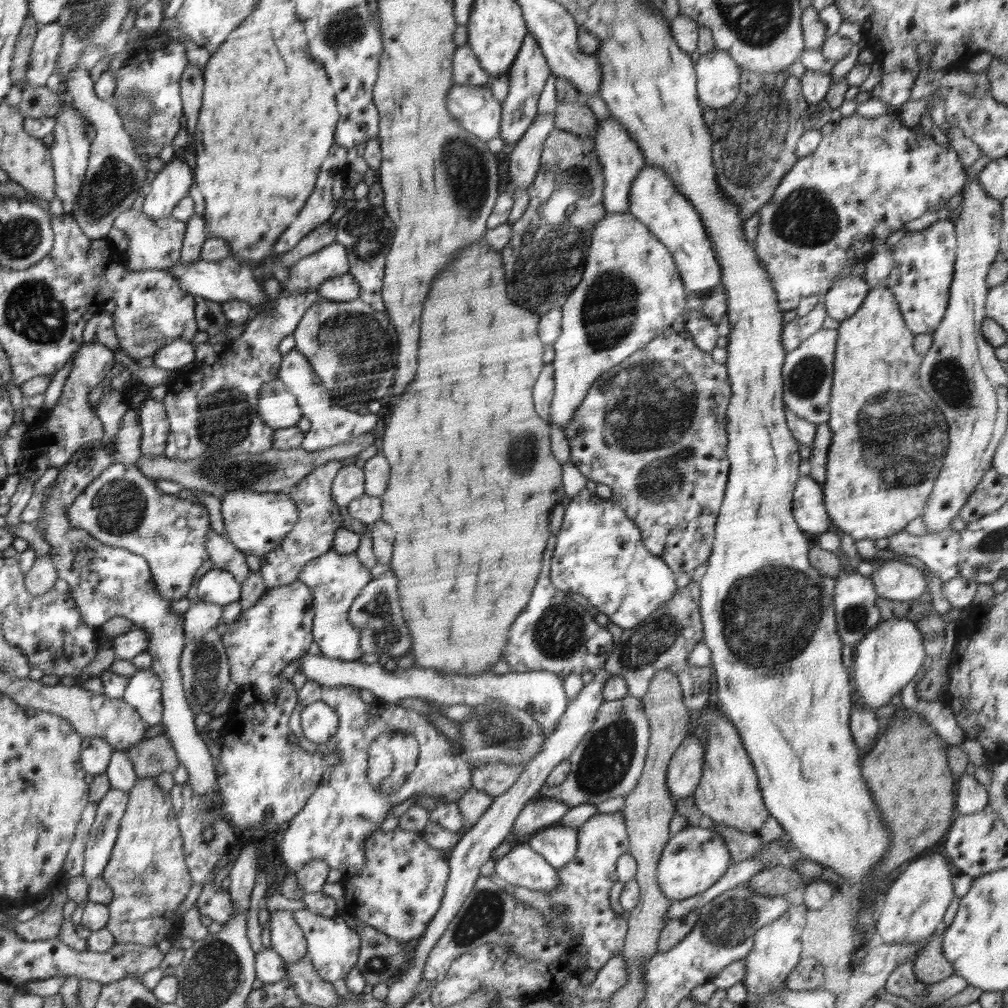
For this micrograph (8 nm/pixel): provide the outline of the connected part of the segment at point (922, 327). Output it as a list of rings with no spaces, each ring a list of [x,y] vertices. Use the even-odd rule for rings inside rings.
[[[950,218],[935,221],[930,227],[919,232],[906,232],[905,236],[893,246],[894,265],[886,283],[898,302],[905,325],[914,336],[933,334],[942,322],[949,304],[956,254],[955,221]]]

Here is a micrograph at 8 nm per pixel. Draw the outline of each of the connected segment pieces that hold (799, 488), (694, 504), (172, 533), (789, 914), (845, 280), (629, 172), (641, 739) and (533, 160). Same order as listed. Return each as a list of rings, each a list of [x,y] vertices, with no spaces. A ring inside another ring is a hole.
[[[809,475],[797,480],[792,502],[793,517],[800,530],[822,534],[831,525],[823,501],[823,487]]]
[[[678,314],[676,320],[662,334],[653,338],[644,348],[631,354],[630,358],[626,358],[622,363],[596,379],[582,400],[582,404],[576,409],[569,425],[564,428],[571,448],[569,462],[579,468],[587,479],[606,484],[611,488],[612,496],[610,499],[612,503],[622,508],[625,515],[632,519],[641,530],[644,548],[667,563],[676,575],[683,572],[692,574],[693,570],[708,560],[713,550],[715,524],[718,513],[720,513],[730,470],[726,454],[728,439],[725,425],[727,406],[732,394],[731,384],[728,380],[728,369],[724,364],[714,362],[710,353],[700,350],[693,343],[690,333],[685,330],[685,320],[686,317],[683,314]]]
[[[116,462],[76,498],[68,517],[71,526],[88,531],[101,543],[126,548],[147,559],[159,594],[164,599],[178,600],[186,596],[196,568],[209,558],[206,542],[212,519],[206,506],[195,505],[176,494],[164,494],[157,489],[156,482],[144,475],[135,463]]]
[[[790,906],[780,918],[768,923],[768,926],[756,931],[753,935],[754,944],[745,956],[746,976],[743,986],[747,991],[746,1001],[757,1004],[770,993],[776,993],[785,988],[784,983],[793,968],[801,961],[801,934],[807,924],[806,906]]]
[[[848,275],[836,278],[828,293],[823,296],[828,318],[840,322],[850,318],[863,306],[870,290],[863,277]]]
[[[609,115],[598,121],[595,134],[595,153],[598,155],[605,178],[602,206],[608,212],[629,212],[630,189],[637,174],[643,169],[644,157],[637,142],[623,126]]]
[[[626,695],[620,700],[604,701],[600,706],[600,710],[598,710],[598,714],[596,714],[596,720],[592,728],[568,758],[571,762],[571,770],[566,780],[559,786],[544,788],[536,793],[536,796],[532,799],[536,797],[551,798],[558,802],[565,802],[569,808],[574,808],[581,804],[597,805],[616,796],[625,797],[636,788],[636,784],[642,776],[647,750],[650,746],[650,736],[651,729],[644,707],[642,707],[641,698]]]
[[[555,112],[538,113],[528,130],[512,146],[509,158],[511,182],[527,192],[540,168],[541,152],[547,136],[555,129]]]

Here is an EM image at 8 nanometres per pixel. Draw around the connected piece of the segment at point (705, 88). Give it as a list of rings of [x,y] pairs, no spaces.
[[[714,48],[702,54],[694,65],[697,95],[702,106],[719,113],[734,102],[739,93],[741,69],[724,50]]]

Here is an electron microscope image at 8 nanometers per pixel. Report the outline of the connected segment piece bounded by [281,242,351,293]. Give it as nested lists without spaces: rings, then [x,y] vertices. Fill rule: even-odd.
[[[342,243],[330,244],[319,252],[302,258],[288,268],[288,280],[281,282],[282,293],[316,291],[320,285],[334,277],[349,273],[350,254]]]

